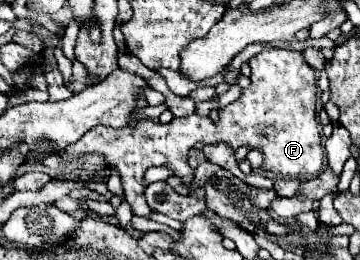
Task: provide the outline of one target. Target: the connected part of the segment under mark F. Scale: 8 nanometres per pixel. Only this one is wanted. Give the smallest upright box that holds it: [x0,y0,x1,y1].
[54,50,322,218]

